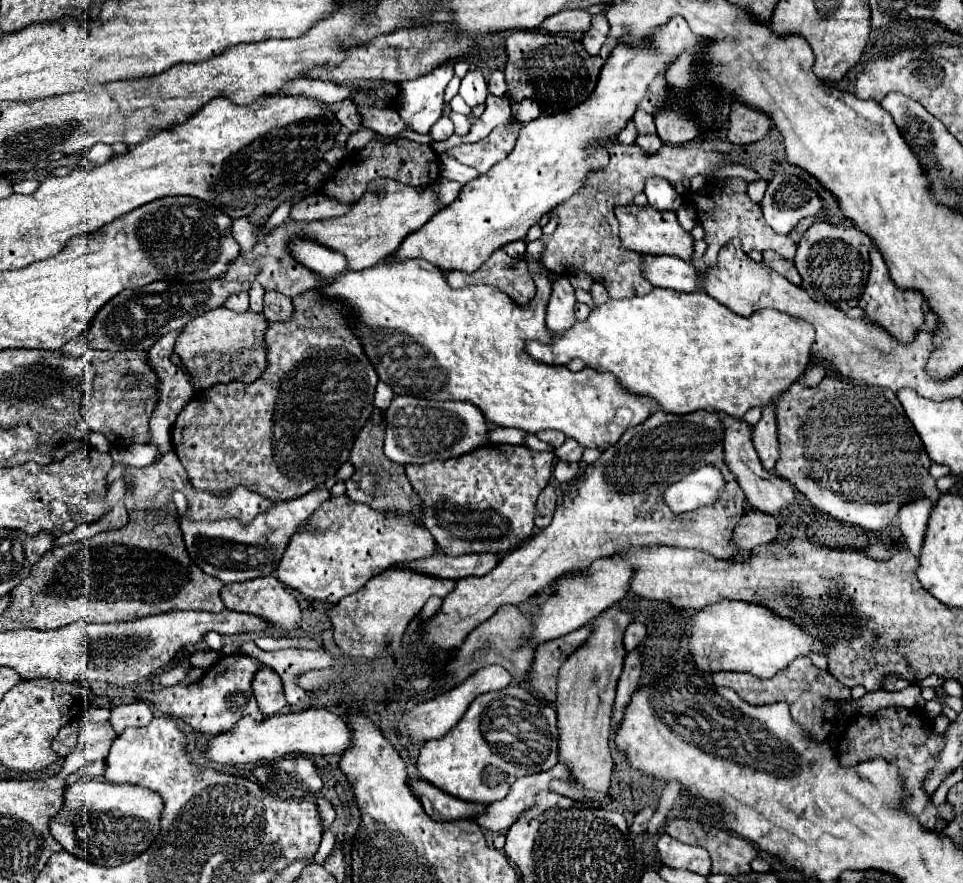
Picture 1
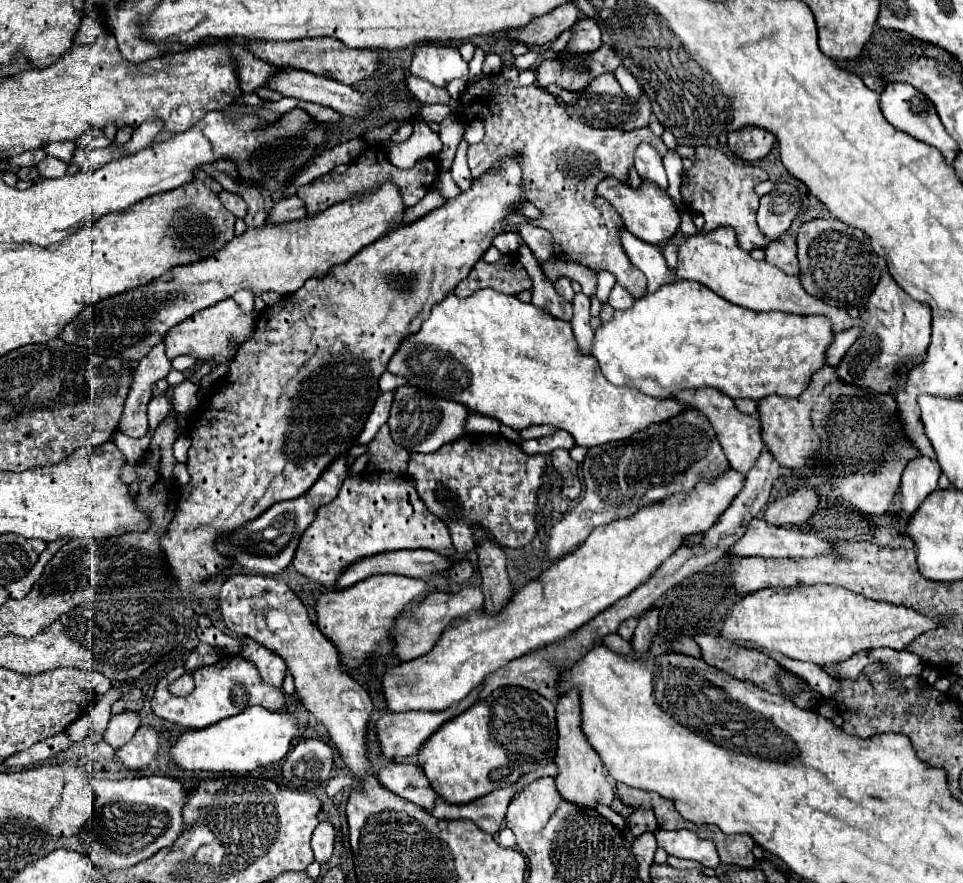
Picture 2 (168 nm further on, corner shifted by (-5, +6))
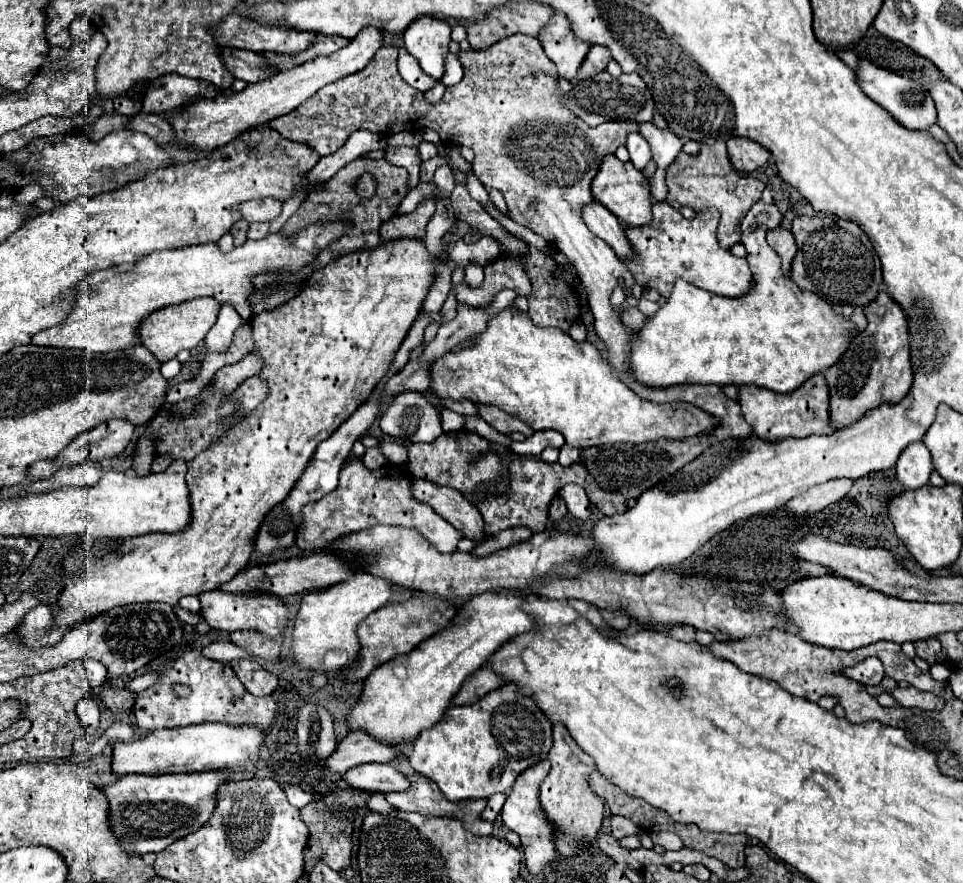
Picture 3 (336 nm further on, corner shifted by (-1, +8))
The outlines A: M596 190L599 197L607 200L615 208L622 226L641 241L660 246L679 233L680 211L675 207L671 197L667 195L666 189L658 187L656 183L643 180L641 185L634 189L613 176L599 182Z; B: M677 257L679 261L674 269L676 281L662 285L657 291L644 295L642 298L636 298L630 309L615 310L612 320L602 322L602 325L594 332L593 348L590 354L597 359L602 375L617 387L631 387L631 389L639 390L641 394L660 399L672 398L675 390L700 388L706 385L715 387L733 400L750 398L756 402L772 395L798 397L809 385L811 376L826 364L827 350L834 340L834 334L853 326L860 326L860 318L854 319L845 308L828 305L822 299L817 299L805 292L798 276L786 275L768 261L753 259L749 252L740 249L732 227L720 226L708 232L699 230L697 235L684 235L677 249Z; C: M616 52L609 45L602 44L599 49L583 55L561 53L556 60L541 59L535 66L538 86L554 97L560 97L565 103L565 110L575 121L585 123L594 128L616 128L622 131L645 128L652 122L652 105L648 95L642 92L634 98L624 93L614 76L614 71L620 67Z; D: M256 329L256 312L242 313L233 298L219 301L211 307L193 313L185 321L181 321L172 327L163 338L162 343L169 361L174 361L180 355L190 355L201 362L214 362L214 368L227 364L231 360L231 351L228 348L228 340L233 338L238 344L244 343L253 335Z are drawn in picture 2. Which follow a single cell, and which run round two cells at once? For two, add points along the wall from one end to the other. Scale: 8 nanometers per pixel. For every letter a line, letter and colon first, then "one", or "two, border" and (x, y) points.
A: one
B: two, border (676, 278), (700, 282), (732, 303), (746, 308), (823, 315), (830, 322), (834, 333)
C: two, border (613, 74), (600, 74), (580, 90), (569, 90), (553, 83), (544, 87)
D: one

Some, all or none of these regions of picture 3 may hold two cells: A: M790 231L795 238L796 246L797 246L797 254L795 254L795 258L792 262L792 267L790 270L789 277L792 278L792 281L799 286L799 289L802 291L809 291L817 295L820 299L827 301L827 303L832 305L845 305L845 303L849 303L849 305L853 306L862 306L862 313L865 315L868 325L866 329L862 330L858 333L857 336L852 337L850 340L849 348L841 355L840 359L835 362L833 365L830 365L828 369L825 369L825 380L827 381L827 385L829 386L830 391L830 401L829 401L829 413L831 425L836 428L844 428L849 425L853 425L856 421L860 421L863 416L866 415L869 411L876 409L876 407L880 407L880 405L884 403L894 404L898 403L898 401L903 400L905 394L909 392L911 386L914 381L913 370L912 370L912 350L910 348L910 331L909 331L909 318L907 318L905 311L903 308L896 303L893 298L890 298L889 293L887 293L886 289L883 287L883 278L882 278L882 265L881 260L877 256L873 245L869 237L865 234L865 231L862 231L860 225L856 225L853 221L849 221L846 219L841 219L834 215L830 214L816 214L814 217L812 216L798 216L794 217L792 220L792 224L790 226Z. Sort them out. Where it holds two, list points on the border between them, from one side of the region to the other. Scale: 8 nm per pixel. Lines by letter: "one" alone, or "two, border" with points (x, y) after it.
A: two, border (884, 288), (871, 302), (863, 307)

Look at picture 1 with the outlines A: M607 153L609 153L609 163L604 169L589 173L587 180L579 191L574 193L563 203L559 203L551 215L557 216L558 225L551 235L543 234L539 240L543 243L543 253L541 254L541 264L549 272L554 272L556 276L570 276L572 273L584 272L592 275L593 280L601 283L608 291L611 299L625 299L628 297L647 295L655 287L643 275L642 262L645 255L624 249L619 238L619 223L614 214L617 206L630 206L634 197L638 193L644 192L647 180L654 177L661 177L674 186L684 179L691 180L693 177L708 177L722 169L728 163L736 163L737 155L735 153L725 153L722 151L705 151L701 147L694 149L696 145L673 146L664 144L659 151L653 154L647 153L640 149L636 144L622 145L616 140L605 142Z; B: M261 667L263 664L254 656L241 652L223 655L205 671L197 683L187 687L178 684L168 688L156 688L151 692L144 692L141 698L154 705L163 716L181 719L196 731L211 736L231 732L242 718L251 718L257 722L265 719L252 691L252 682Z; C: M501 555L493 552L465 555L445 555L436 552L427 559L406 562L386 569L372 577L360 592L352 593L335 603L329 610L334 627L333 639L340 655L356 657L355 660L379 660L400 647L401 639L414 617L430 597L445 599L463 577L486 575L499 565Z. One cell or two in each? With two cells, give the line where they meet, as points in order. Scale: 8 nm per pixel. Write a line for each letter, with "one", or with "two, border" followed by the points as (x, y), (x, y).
A: one
B: one
C: two, border (394, 567), (414, 568), (440, 578), (452, 578), (456, 582)

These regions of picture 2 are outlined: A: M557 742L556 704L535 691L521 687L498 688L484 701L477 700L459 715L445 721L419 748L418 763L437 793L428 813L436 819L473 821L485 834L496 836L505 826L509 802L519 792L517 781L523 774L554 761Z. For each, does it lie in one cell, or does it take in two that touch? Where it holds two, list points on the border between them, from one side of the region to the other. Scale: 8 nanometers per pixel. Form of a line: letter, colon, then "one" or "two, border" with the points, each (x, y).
A: two, border (515, 784), (496, 788), (464, 803), (446, 802), (439, 795), (437, 796)

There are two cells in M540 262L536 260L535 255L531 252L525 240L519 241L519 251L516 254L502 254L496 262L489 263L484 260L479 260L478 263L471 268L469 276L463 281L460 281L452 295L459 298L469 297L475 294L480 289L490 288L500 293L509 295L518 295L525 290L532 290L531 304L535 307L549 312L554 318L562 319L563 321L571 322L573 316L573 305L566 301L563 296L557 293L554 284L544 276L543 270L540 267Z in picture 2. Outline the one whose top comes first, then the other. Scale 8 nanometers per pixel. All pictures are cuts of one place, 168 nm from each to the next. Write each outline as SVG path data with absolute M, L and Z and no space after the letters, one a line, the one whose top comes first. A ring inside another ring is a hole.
M525 240L519 241L518 256L532 281L531 304L549 312L554 318L571 322L573 305L557 293L554 284L544 276L540 262L536 260Z
M517 253L502 254L502 257L493 263L479 260L471 268L469 276L456 285L452 295L459 298L469 297L485 288L518 295L522 291L532 290L532 281Z

